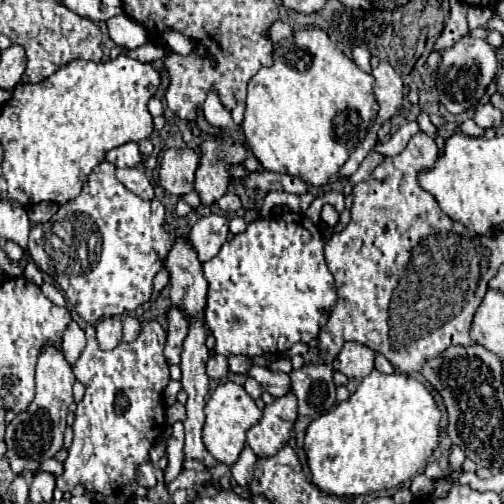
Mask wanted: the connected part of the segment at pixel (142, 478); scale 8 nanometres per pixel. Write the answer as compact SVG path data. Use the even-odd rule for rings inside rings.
M143 463L143 465L139 465L139 469L137 469L137 483L139 483L141 487L147 487L147 489L155 487L157 477L155 477L155 467L153 467L153 463Z

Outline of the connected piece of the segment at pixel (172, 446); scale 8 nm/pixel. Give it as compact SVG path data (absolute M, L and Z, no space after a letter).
M181 421L173 423L173 435L167 443L167 459L169 459L169 465L165 469L165 483L173 481L183 467L185 457L183 457L183 423Z

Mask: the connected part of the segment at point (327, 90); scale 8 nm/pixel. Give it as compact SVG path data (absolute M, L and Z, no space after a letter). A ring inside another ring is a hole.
M299 29L291 41L279 41L273 51L275 63L259 69L247 87L243 135L263 169L301 177L307 185L325 185L365 139L373 121L373 75L363 73L349 57L335 49L321 29Z

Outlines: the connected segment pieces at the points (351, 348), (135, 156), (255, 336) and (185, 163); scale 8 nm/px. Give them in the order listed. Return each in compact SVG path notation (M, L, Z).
M347 341L337 359L333 361L333 370L339 369L339 372L347 375L349 379L361 381L363 377L367 377L367 373L373 371L373 359L375 351L371 351L361 343Z
M125 143L121 147L115 147L107 153L107 161L115 167L137 167L143 161L143 155L139 153L137 143Z
M285 211L265 219L255 219L243 233L227 241L211 261L203 263L205 279L209 283L205 321L217 341L215 351L227 357L279 355L299 341L309 343L315 339L337 303L337 289L323 257L323 245L325 239L319 225L301 213Z
M169 149L159 165L159 185L173 195L191 193L197 167L199 155L193 149Z

